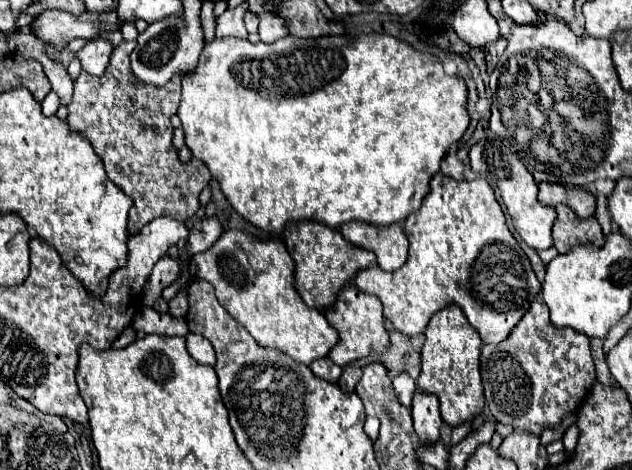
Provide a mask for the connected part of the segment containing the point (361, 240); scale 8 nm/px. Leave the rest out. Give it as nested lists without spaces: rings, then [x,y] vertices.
[[[350,222],[350,226],[344,226],[340,232],[352,246],[374,252],[378,258],[378,266],[386,272],[402,268],[408,260],[410,242],[404,234],[402,224],[388,226],[386,230],[374,230],[374,226],[362,226],[362,222]]]

